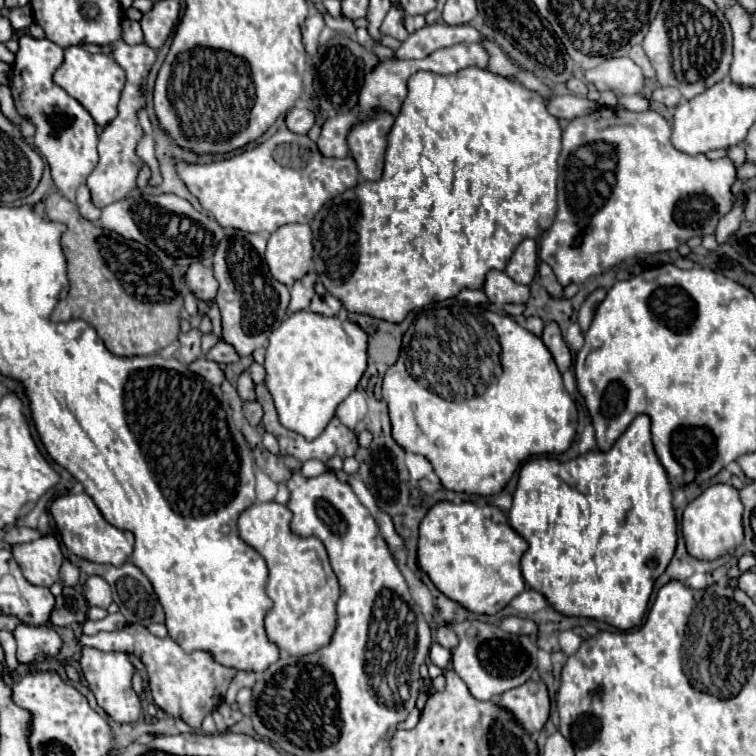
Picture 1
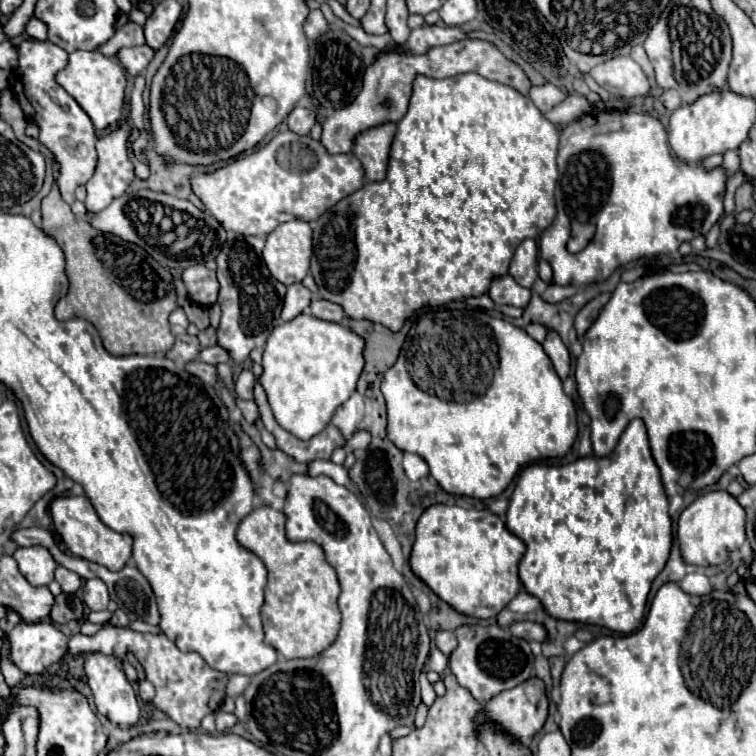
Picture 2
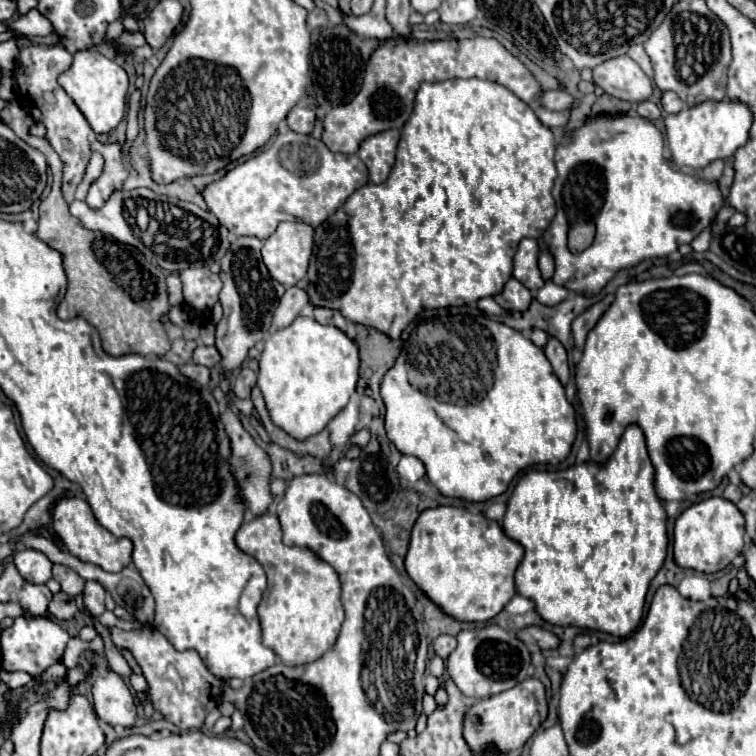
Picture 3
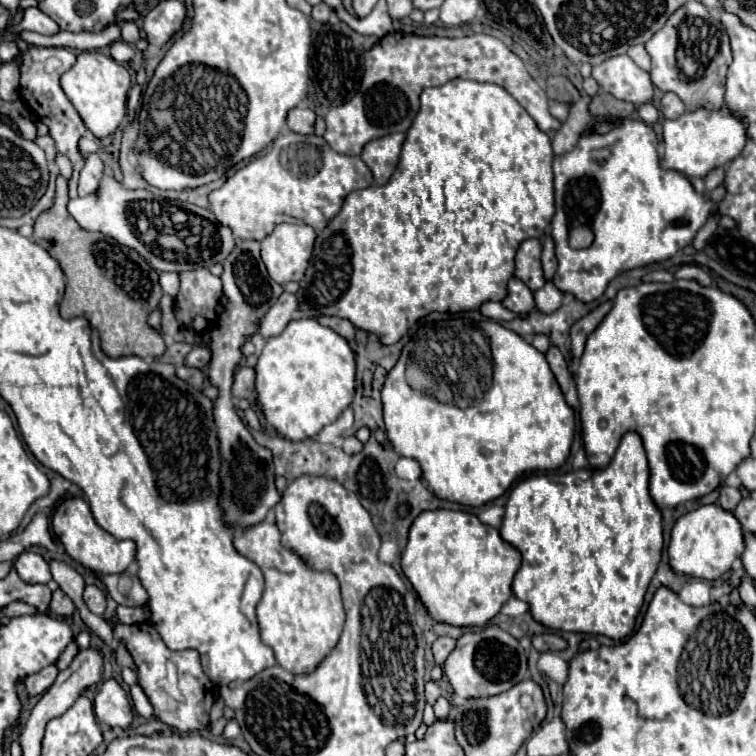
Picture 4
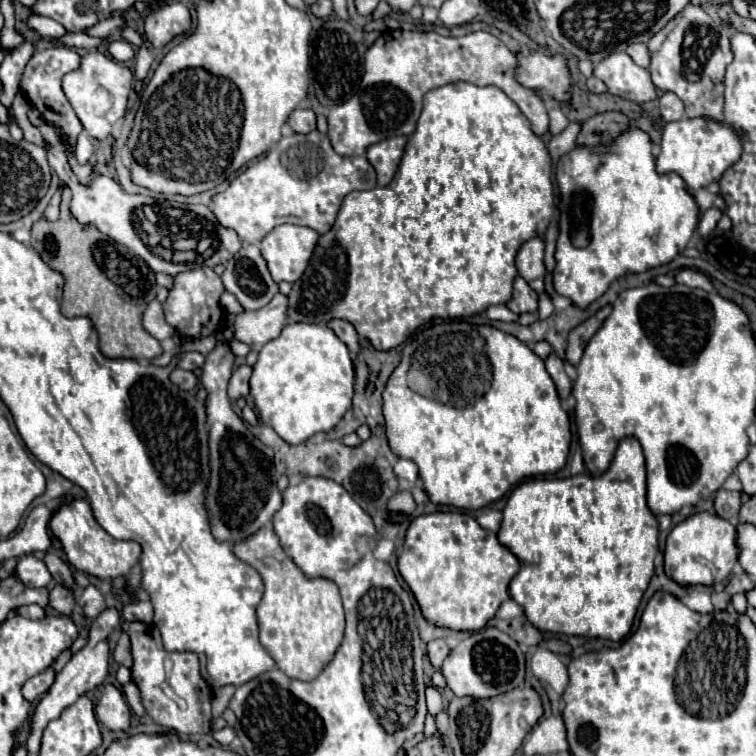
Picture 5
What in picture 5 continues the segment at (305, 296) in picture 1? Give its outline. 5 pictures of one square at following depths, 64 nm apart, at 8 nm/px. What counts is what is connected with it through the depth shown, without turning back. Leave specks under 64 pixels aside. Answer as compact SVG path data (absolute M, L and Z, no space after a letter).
M276 294L272 302L260 310L248 310L234 318L234 338L248 346L266 344L276 338L286 324L288 298Z

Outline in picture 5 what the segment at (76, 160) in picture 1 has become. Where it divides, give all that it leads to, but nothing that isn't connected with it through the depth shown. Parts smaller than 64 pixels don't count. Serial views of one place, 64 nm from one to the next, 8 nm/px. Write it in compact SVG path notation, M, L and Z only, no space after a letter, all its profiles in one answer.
M50 46L50 48L42 48L38 50L30 62L26 64L26 70L24 70L24 76L22 76L22 82L20 82L20 88L24 92L24 96L30 100L32 106L36 106L40 110L40 114L44 116L44 120L48 124L52 124L62 138L68 138L72 144L76 142L76 136L82 132L82 124L76 116L76 112L72 110L68 98L64 96L62 92L62 76L76 70L80 66L80 54L72 48L58 48L58 46Z

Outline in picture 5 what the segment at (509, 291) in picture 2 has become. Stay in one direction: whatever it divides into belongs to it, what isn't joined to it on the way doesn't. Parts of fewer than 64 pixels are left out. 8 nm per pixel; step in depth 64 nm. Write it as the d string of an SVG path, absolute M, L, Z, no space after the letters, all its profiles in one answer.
M516 278L514 282L514 296L512 300L506 304L512 312L522 314L522 312L536 312L538 310L538 292L534 292L524 278Z

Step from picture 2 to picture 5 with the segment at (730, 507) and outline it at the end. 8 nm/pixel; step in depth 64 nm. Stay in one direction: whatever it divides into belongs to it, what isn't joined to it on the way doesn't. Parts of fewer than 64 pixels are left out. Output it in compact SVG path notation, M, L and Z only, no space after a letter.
M700 512L686 518L666 538L664 572L668 578L672 578L676 584L684 588L712 586L716 582L722 582L724 578L730 576L736 560L738 560L738 546L734 524L710 512Z

